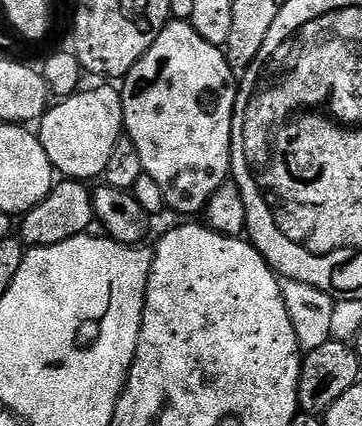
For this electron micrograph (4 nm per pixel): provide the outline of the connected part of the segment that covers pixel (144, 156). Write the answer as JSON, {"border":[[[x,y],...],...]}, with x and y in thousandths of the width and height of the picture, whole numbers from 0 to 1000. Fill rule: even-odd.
{"border":[[[472,49],[436,80],[431,96],[420,96],[420,115],[409,115],[409,124],[398,124],[398,134],[387,134],[387,143],[376,143],[376,153],[365,153],[359,169],[334,188],[337,296],[345,315],[365,331],[365,340],[376,340],[376,350],[387,350],[387,378],[398,408],[420,415],[420,425],[431,425],[442,434],[442,444],[453,444],[453,472],[461,488],[472,498],[481,493],[514,505],[503,509],[544,507],[536,505],[544,495],[547,502],[566,498],[569,474],[580,469],[586,453],[597,453],[597,444],[608,444],[608,434],[619,434],[638,418],[641,275],[652,256],[652,237],[663,230],[663,195],[655,195],[646,185],[655,185],[652,169],[630,153],[624,122],[616,113],[575,106],[575,96],[564,96],[564,87],[552,87],[552,77],[541,77],[541,68],[530,68],[522,52]]]}

